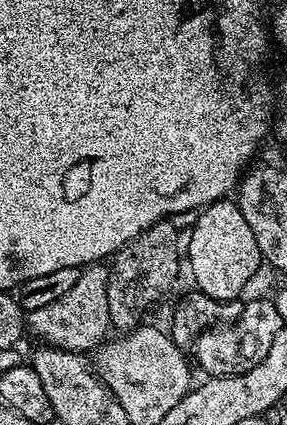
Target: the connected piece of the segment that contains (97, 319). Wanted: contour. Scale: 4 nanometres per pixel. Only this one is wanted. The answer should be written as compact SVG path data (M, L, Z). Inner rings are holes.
M103 263L87 265L81 271L74 290L62 294L62 298L50 302L47 306L41 306L40 309L27 313L27 331L33 332L40 342L53 348L91 353L91 348L95 349L109 335L107 334L108 323L112 320L112 304L108 301L110 299L109 279L109 269Z

